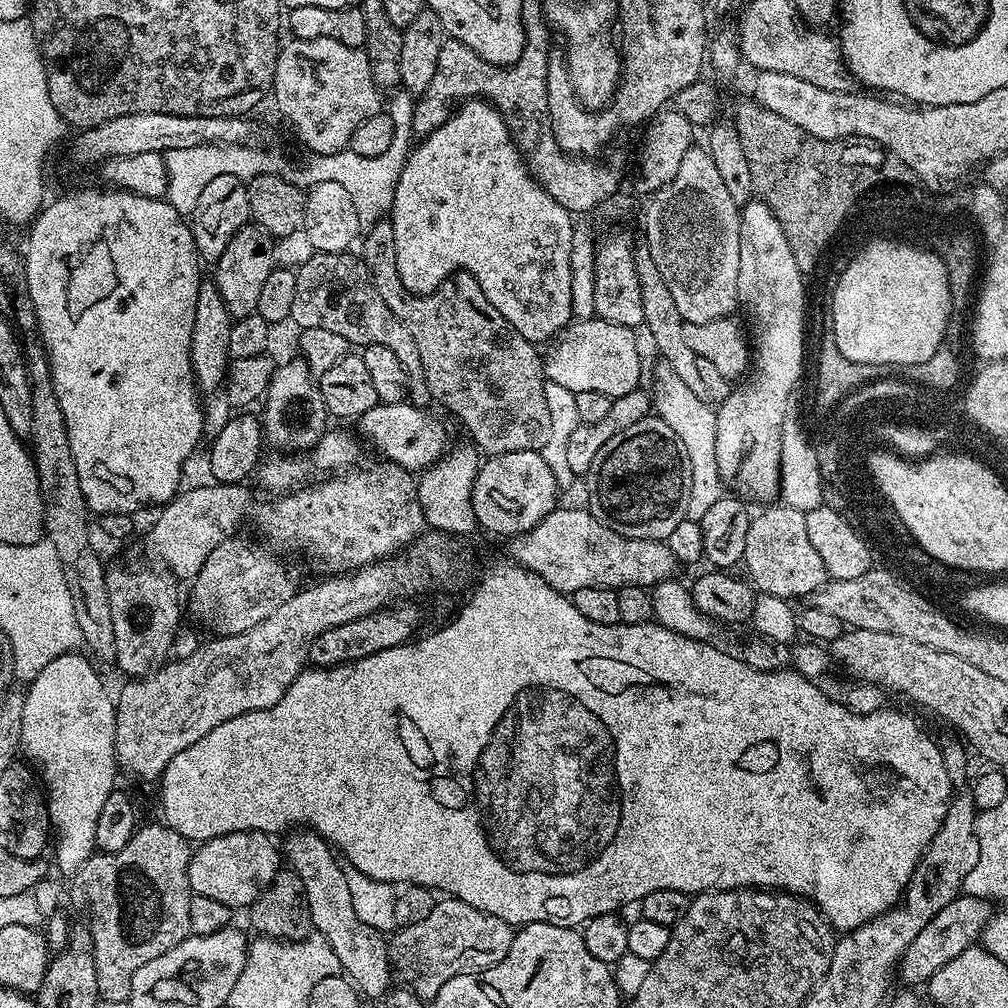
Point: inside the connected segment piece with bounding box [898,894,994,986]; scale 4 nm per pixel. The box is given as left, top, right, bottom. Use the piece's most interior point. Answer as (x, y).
(958, 926)

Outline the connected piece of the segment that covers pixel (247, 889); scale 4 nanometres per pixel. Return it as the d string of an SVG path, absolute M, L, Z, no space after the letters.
M231 832L197 843L188 867L193 893L202 898L214 898L233 910L247 909L281 871L282 852L272 840L275 839L266 832Z

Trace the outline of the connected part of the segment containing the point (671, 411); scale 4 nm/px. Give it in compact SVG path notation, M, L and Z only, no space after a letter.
M663 362L657 363L656 368L656 392L654 400L654 412L657 417L663 419L671 430L681 439L685 448L686 458L689 459L689 472L692 481L689 482L687 519L699 522L725 495L726 484L718 470L718 458L715 451L710 450L710 424L704 421L704 407L706 402L700 398L688 386L670 370L670 366Z

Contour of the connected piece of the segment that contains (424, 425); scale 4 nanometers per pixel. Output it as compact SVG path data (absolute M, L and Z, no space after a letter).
M405 402L403 404L375 404L370 410L366 410L366 414L358 417L361 432L359 432L359 435L361 437L364 435L384 455L381 457L385 461L402 466L413 474L420 474L424 469L429 468L431 464L436 463L444 455L450 444L450 441L448 441L448 432L444 429L443 422L438 417L431 416L430 413L431 411L417 408L411 402Z

